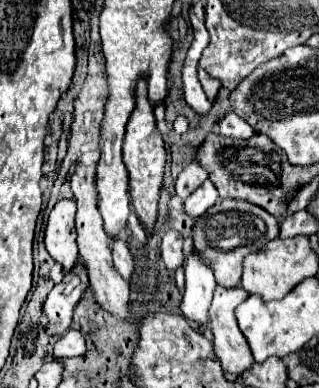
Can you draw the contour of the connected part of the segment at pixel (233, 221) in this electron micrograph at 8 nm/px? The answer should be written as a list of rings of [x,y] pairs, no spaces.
[[[236,198],[218,200],[210,210],[194,220],[192,228],[194,250],[200,258],[204,258],[204,262],[208,262],[216,276],[216,282],[224,288],[236,288],[240,284],[244,256],[260,250],[274,238],[278,238],[278,220],[264,208]]]

